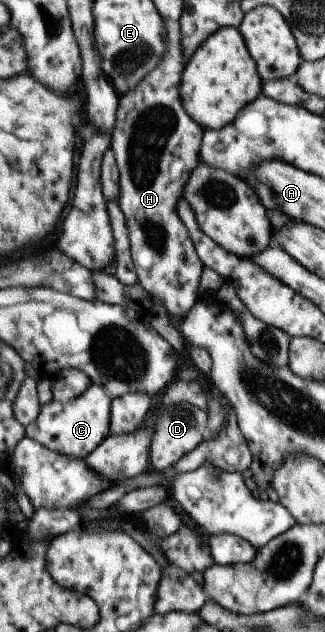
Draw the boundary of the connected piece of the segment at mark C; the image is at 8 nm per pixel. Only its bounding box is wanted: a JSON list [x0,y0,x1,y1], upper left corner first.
[24,384,111,460]

